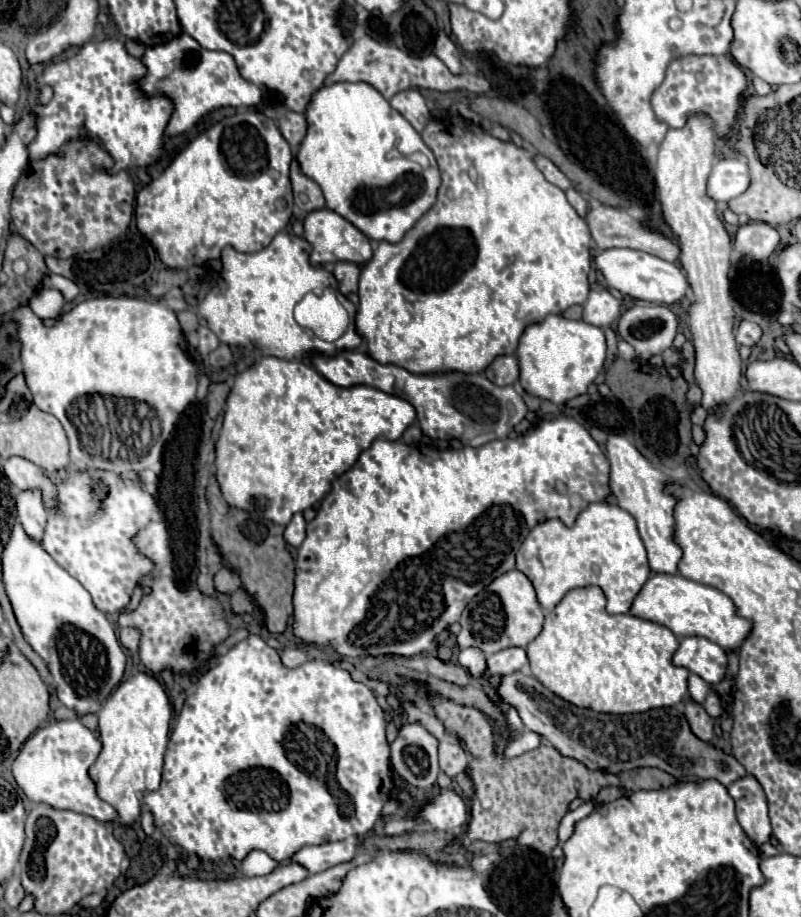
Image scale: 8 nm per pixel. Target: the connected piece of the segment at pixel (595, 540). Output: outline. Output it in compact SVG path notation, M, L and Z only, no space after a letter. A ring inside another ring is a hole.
M591 503L577 517L573 527L565 527L559 519L549 519L545 523L539 523L537 527L533 527L529 537L523 541L523 545L517 551L515 567L519 571L525 571L525 575L529 575L529 579L537 591L537 599L539 599L541 607L545 607L547 611L555 609L567 591L577 589L577 587L597 585L607 595L607 613L615 613L615 615L629 613L635 597L643 589L645 581L651 577L645 545L637 533L637 523L635 523L633 515L629 515L627 511L623 511L617 505L609 505L609 503Z

